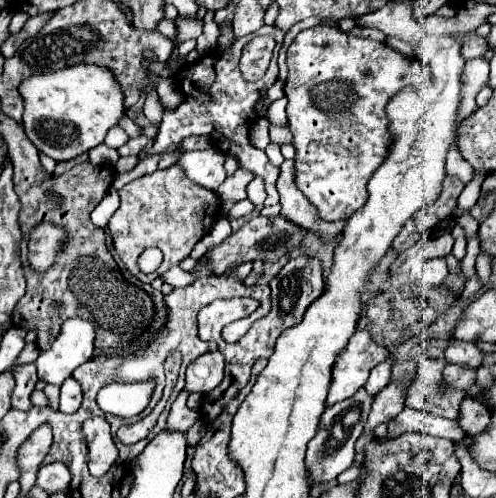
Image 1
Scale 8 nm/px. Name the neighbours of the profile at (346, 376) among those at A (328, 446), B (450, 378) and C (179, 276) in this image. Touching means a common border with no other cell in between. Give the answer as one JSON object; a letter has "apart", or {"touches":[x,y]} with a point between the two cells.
{"A":{"touches":[345,399]},"B":"apart","C":"apart"}

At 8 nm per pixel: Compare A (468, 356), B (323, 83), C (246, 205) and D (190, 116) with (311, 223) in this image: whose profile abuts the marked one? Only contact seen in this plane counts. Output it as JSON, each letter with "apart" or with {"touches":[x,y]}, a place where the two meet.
{"A":"apart","B":{"touches":[308,198]},"C":"apart","D":{"touches":[276,182]}}

